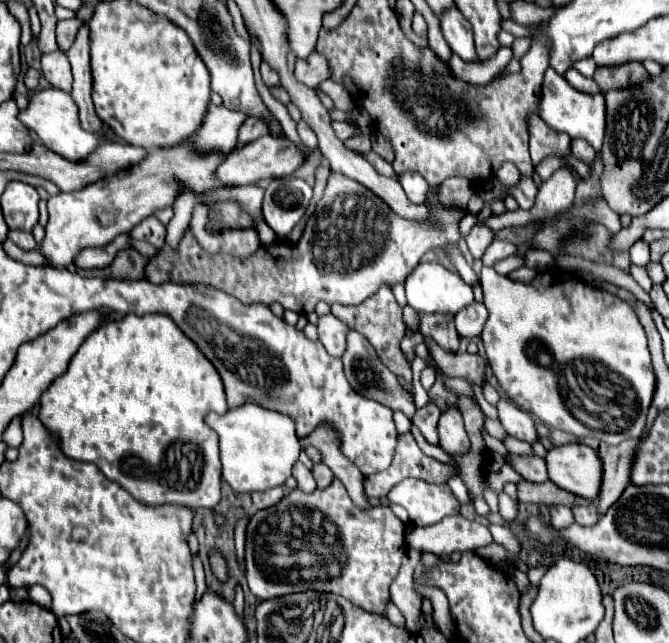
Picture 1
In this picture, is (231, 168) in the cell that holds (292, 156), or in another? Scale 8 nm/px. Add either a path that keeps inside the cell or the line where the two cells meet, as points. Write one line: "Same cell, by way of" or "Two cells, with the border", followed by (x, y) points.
Same cell, by way of (264, 170)

